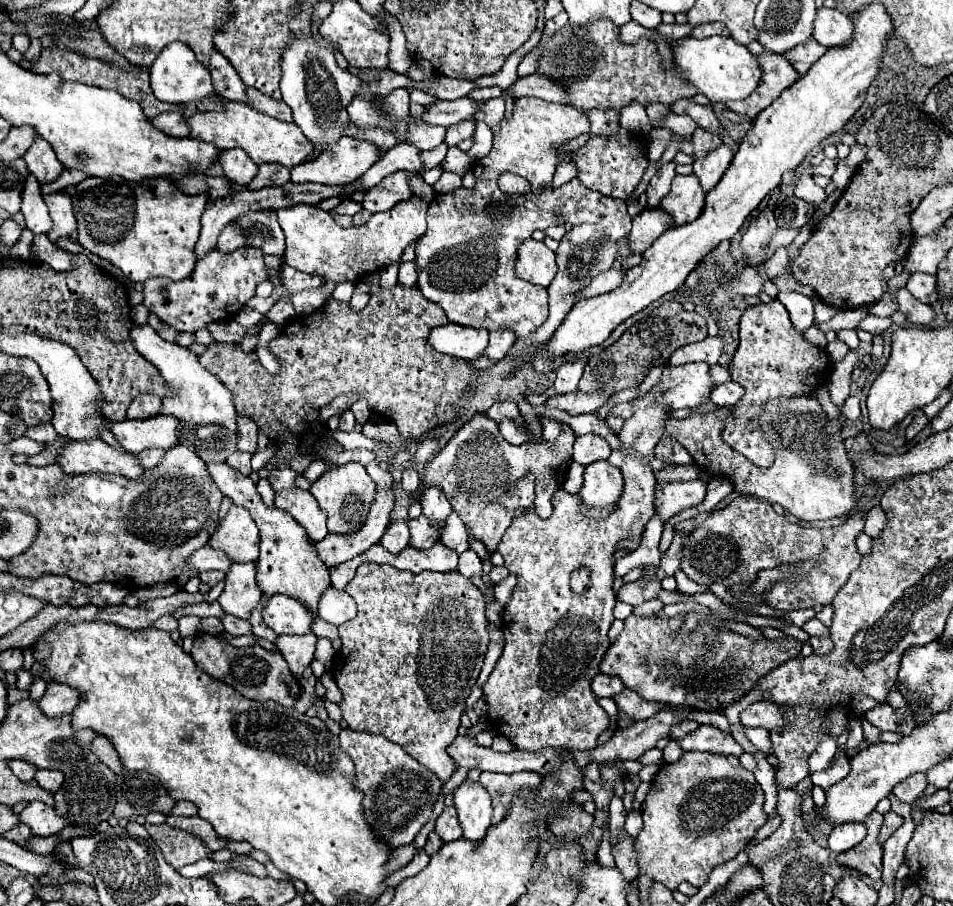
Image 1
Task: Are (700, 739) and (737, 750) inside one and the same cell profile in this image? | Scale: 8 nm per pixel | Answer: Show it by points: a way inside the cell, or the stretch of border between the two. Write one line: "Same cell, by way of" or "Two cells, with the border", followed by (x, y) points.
Same cell, by way of (700, 740)

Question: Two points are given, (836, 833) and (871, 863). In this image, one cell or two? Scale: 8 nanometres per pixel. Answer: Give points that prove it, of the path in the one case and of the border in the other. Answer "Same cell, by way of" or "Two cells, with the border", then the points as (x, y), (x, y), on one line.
Two cells, with the border (837, 853), (852, 850), (855, 846), (857, 846), (857, 844), (860, 844), (865, 839), (865, 836), (867, 835), (867, 829), (863, 823)

